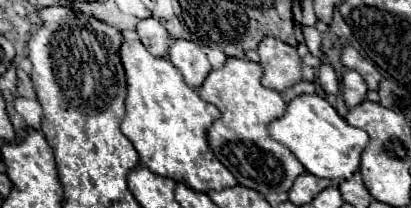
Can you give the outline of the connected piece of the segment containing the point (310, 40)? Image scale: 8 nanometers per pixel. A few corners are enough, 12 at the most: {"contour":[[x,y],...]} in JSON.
{"contour":[[306,29],[306,47],[314,57],[320,57],[320,33]]}

